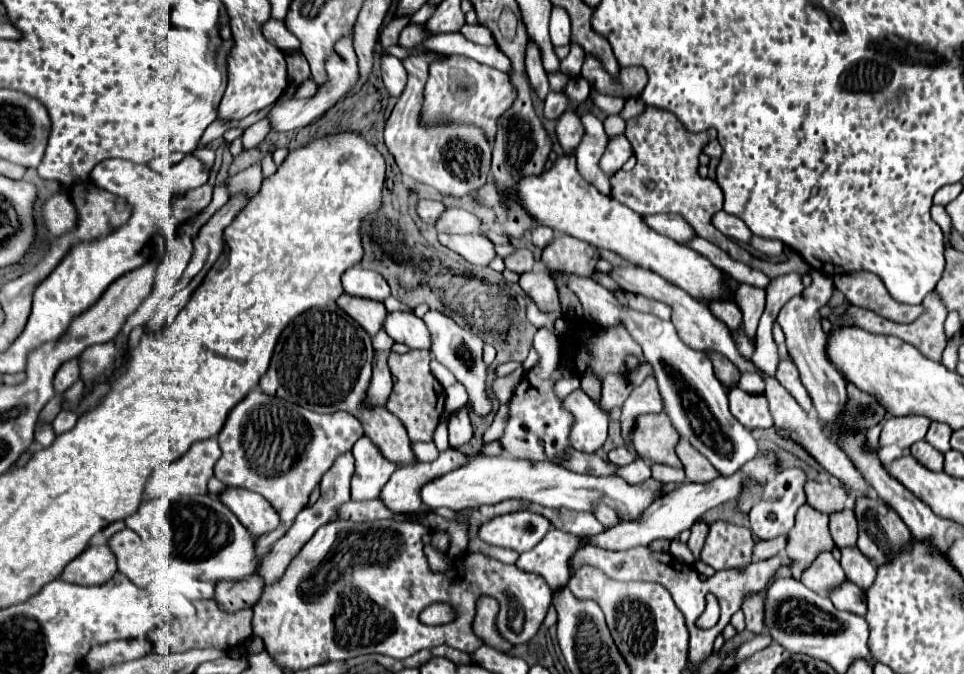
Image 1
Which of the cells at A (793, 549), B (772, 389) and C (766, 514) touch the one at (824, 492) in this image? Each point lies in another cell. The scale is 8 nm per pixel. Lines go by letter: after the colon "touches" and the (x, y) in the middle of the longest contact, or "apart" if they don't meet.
A: touches (816, 509)
B: touches (843, 486)
C: touches (806, 491)

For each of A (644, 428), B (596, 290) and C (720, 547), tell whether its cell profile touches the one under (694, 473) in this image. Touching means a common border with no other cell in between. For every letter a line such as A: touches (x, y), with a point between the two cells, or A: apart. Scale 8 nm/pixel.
A: touches (678, 455)
B: touches (701, 454)
C: apart

